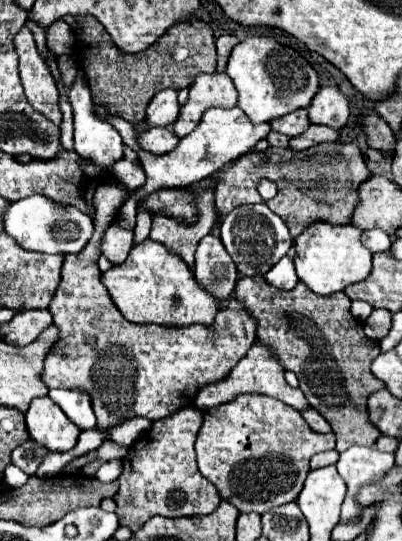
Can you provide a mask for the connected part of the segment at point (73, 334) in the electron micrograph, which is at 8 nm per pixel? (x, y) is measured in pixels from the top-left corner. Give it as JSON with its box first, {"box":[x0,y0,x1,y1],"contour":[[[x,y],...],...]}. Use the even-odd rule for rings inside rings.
{"box":[43,181,257,429],"contour":[[[119,181],[97,189],[95,233],[81,253],[65,257],[61,283],[47,307],[53,315],[53,323],[59,325],[61,337],[45,359],[43,381],[47,387],[87,391],[99,429],[109,429],[131,417],[163,419],[185,405],[193,405],[197,391],[203,385],[225,379],[257,337],[257,321],[235,297],[219,309],[213,327],[135,325],[123,319],[99,281],[101,271],[95,259],[99,257],[101,233],[105,233],[107,225],[113,221],[125,195],[125,185]]]}

